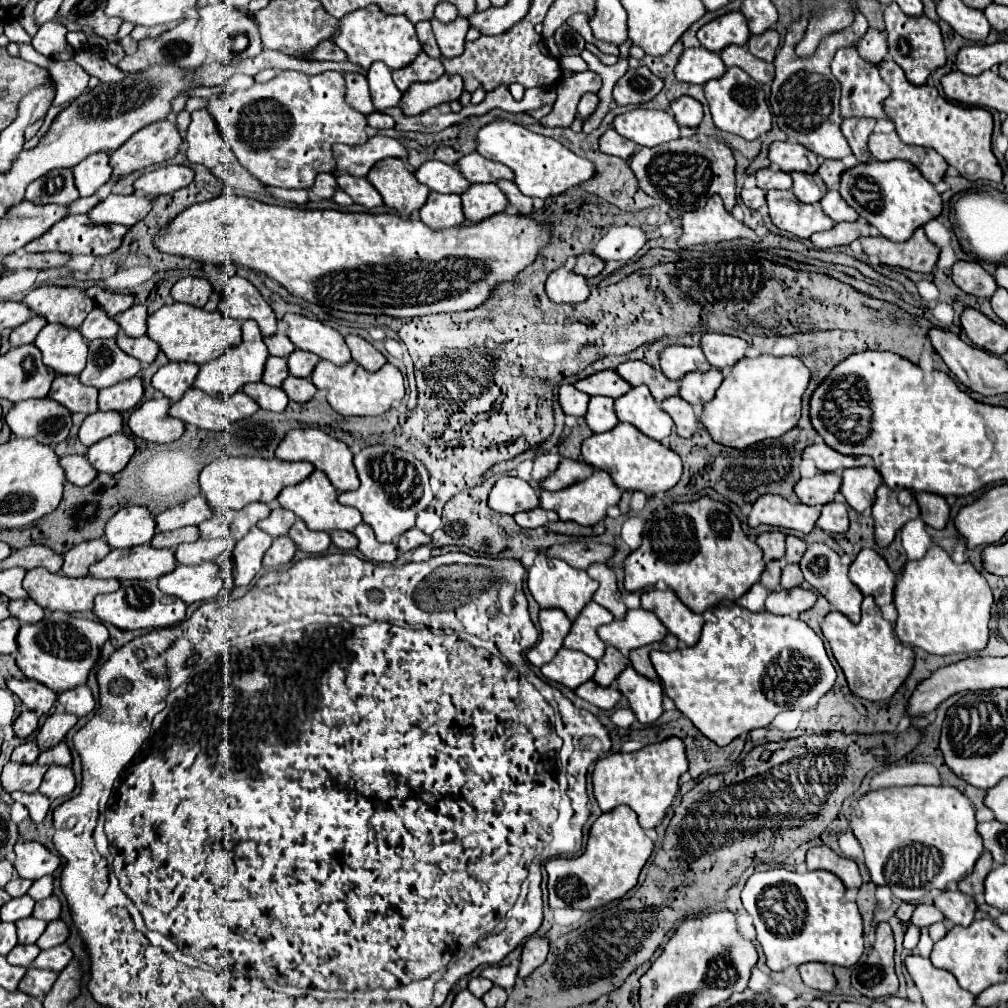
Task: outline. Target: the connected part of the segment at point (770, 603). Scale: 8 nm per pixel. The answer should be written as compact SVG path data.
M793 588L793 592L783 590L771 592L765 602L765 608L777 616L799 616L801 612L813 608L815 602L817 602L815 592L805 588Z

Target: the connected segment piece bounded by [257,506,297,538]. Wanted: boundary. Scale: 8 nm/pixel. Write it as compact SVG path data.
M277 506L277 508L271 510L271 514L265 520L261 520L257 524L257 528L261 528L263 532L267 532L269 536L277 538L277 536L285 536L289 532L289 528L293 526L295 520L297 518L295 518L295 514L291 510L285 510L285 508Z

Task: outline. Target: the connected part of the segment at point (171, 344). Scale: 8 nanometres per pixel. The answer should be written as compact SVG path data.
M175 302L171 306L163 306L157 312L147 316L149 338L159 344L169 362L195 362L205 364L207 360L219 358L227 348L241 344L241 324L221 316L219 310L205 312L203 308L195 308L189 304Z

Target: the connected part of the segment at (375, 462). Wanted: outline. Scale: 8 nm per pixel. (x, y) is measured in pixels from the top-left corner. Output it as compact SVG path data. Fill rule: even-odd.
M367 446L353 458L361 486L355 492L339 494L339 502L361 512L363 522L369 524L379 542L395 542L403 532L415 526L417 512L425 510L433 500L429 488L427 468L413 456L395 446Z

